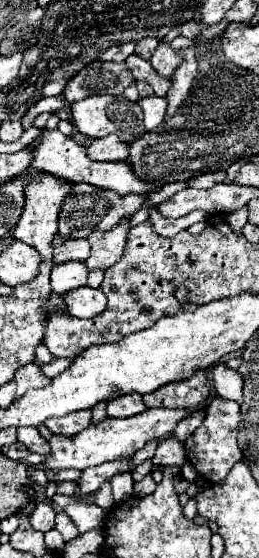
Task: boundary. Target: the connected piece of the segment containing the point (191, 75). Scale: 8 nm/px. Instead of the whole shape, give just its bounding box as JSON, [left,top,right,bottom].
[165,48,197,122]

